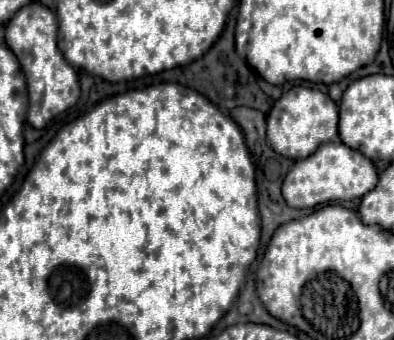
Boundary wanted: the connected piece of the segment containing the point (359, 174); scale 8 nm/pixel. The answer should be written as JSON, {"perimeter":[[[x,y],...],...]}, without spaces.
{"perimeter":[[[328,142],[322,144],[312,156],[298,160],[282,182],[282,196],[292,208],[314,208],[318,204],[334,200],[356,200],[372,190],[378,182],[374,164],[364,158],[364,154],[340,144]]]}

